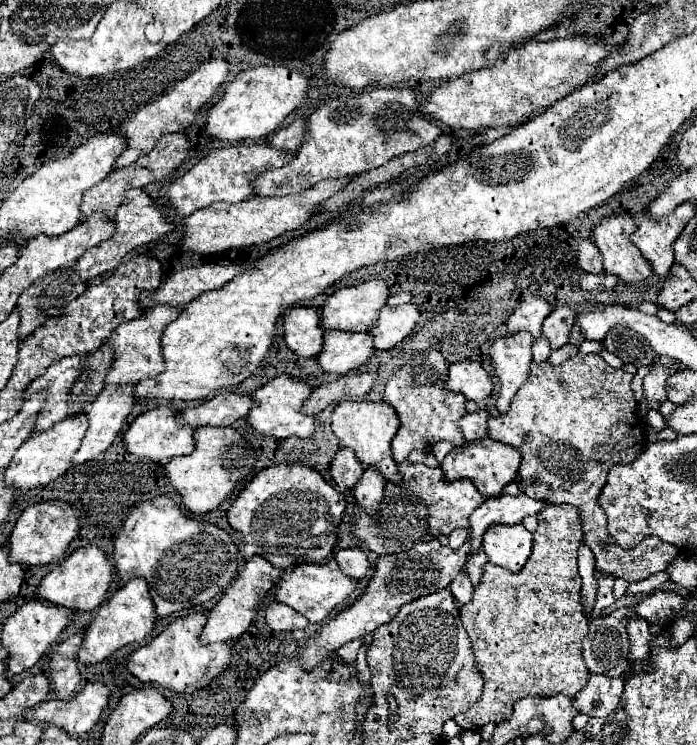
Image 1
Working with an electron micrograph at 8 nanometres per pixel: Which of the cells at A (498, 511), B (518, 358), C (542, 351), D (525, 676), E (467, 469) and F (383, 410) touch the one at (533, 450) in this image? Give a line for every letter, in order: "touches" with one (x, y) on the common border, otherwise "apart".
A: touches (534, 498)
B: touches (517, 390)
C: touches (538, 363)
D: touches (574, 509)
E: touches (511, 446)
F: apart

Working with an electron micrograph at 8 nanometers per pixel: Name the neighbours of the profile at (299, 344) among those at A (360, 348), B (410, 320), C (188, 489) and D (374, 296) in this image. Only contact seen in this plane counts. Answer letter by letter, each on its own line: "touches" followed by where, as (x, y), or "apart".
A: touches (323, 343)
B: apart
C: apart
D: touches (320, 321)

